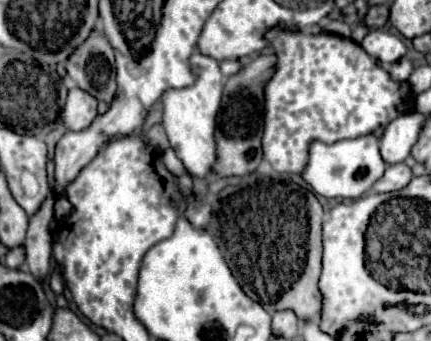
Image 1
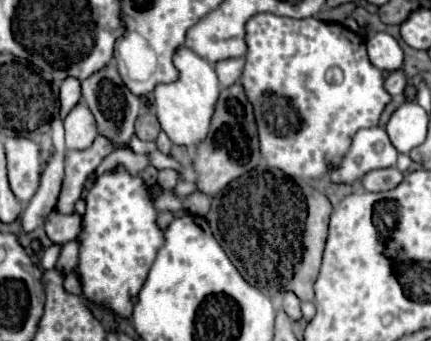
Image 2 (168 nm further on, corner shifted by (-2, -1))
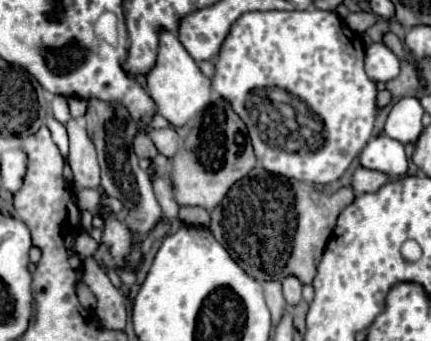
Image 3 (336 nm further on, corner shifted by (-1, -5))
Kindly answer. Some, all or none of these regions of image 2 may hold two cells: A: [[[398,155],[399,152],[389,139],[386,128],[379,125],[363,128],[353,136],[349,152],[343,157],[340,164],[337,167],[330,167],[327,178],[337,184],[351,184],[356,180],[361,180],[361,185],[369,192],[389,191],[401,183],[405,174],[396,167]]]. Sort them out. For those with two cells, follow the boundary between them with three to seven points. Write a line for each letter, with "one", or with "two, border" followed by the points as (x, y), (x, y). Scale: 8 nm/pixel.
A: two, border (395, 166), (371, 169), (359, 179)

